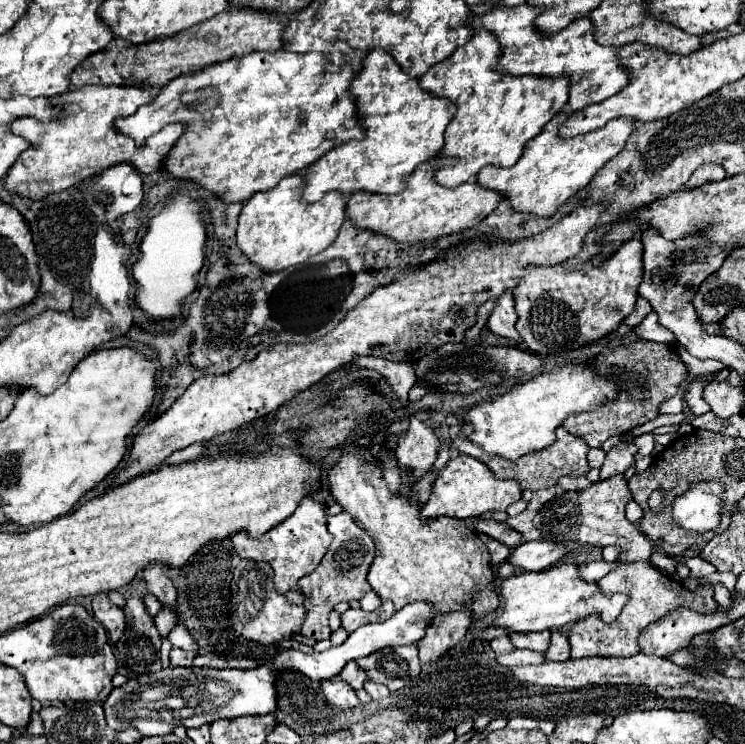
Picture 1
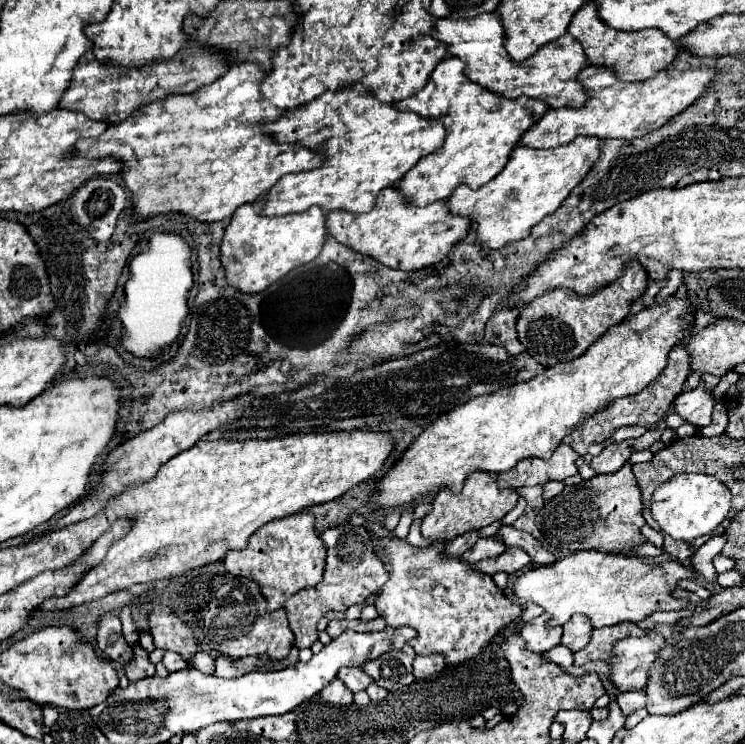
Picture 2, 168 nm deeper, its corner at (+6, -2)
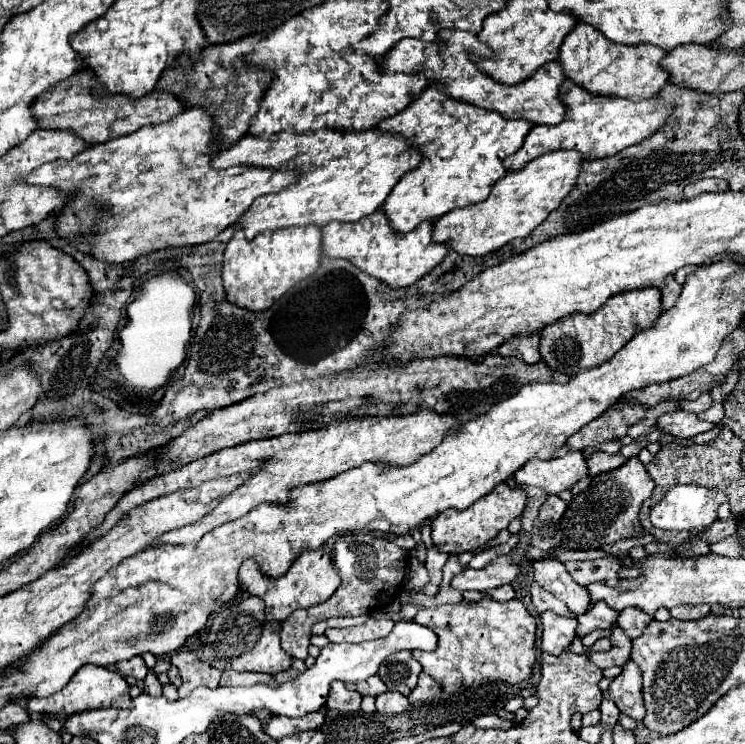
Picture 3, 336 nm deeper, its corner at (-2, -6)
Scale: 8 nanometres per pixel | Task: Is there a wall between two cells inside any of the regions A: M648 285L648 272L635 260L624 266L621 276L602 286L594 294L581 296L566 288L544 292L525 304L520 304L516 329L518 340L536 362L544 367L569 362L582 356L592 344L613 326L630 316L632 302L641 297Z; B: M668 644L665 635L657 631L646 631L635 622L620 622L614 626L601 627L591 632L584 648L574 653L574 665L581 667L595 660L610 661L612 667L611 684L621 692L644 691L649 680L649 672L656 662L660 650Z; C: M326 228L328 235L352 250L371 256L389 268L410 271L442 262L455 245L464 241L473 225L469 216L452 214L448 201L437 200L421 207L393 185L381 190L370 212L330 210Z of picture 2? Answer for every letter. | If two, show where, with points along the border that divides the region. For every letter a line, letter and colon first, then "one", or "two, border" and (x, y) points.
A: one
B: two, border (646, 632), (642, 635), (628, 636), (619, 640), (613, 647), (613, 655), (610, 660)
C: one

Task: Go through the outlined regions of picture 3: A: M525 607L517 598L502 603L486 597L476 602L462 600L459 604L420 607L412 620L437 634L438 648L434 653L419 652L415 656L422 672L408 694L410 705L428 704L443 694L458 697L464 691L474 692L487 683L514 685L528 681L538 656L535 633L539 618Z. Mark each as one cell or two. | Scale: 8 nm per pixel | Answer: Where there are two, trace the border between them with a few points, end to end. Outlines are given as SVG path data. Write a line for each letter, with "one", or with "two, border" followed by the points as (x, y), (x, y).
A: two, border (422, 672), (424, 671), (435, 680), (443, 693)

